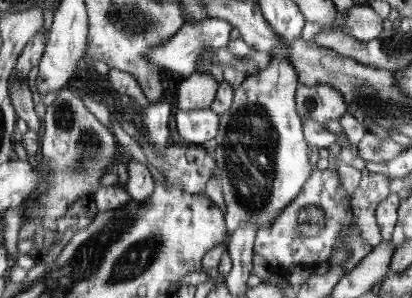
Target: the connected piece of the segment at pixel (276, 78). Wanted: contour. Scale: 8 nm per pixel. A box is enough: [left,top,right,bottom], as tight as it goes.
[206,50,310,271]

